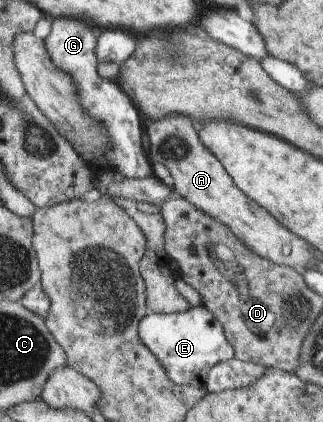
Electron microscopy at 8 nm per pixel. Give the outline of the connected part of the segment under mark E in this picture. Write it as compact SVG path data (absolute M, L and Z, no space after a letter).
M202 305L189 306L178 313L144 315L137 327L142 345L158 360L166 379L179 386L202 387L210 368L234 357L234 349L223 333L223 327Z

